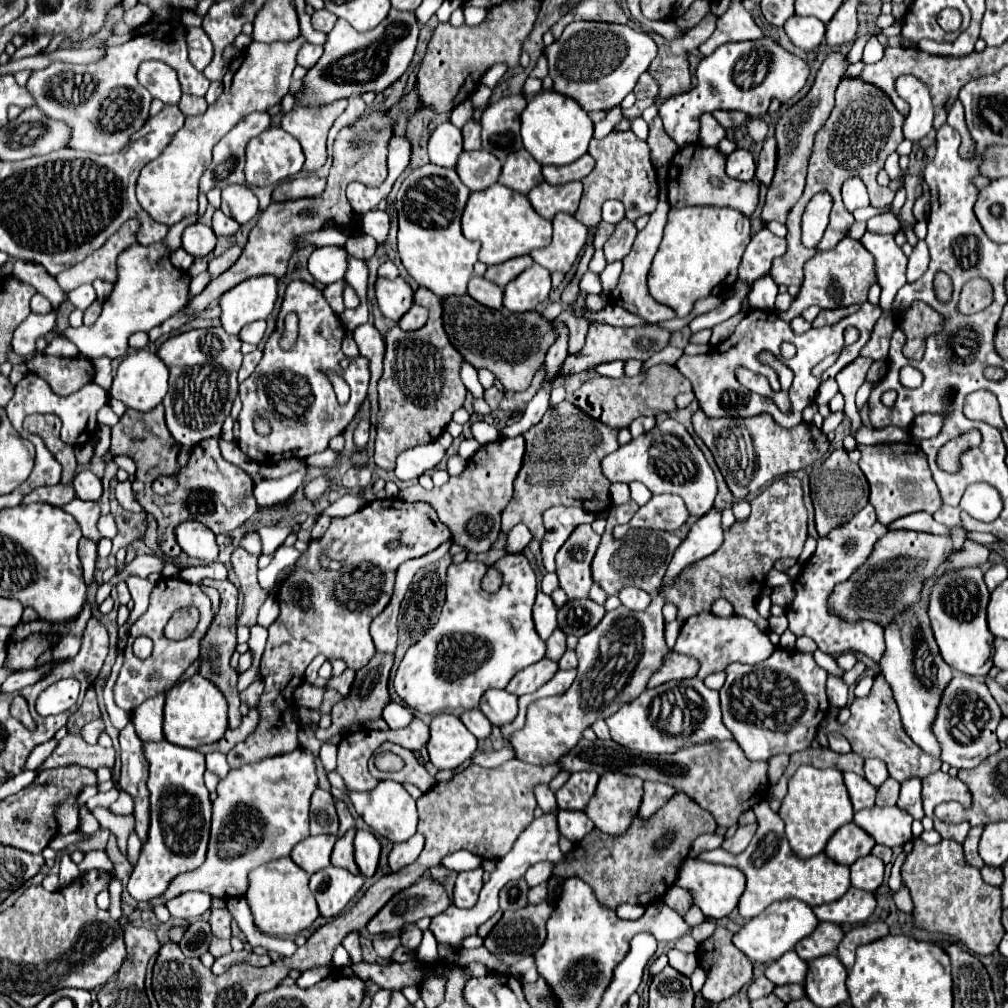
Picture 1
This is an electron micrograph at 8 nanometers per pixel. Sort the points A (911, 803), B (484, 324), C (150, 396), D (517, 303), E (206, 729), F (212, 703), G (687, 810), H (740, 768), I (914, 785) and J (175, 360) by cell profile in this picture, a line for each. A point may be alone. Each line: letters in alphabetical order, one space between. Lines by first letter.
A I
B
C
D
E F
G
H
J

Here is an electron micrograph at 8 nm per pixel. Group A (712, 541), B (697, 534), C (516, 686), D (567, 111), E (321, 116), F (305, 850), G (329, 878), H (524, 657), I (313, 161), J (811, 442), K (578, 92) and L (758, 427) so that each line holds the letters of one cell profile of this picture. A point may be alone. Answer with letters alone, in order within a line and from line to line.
A B
C
D
E I
F
G
H
J L
K

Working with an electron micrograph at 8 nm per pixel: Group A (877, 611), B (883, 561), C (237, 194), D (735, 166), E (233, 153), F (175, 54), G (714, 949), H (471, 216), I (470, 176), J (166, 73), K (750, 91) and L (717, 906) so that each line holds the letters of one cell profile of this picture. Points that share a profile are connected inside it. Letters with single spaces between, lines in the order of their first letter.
A B
C
D
E
F
G
H
I
J
K
L

